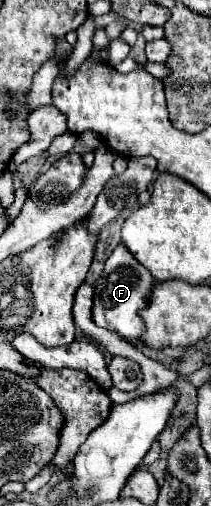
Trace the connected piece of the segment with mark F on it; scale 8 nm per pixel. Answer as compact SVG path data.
M119 244L113 254L105 262L105 270L99 276L95 284L95 294L93 294L93 308L91 308L91 318L95 320L97 326L107 328L117 332L121 338L131 338L137 340L143 334L143 322L139 320L139 308L147 304L147 296L153 288L153 276L139 264L125 248Z

